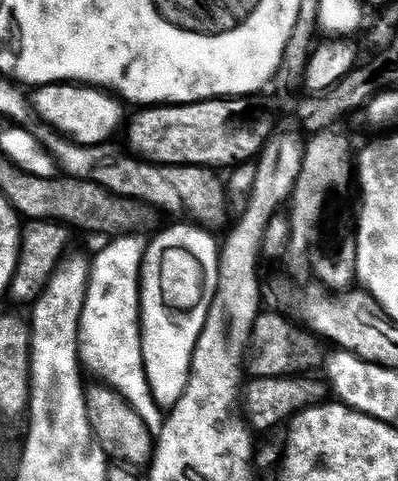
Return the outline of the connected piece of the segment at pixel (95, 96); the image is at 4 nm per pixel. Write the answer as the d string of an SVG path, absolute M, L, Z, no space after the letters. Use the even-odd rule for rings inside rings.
M54 84L34 89L32 94L33 110L49 125L48 129L79 146L99 146L108 143L109 136L122 127L122 103L100 88L88 84Z

